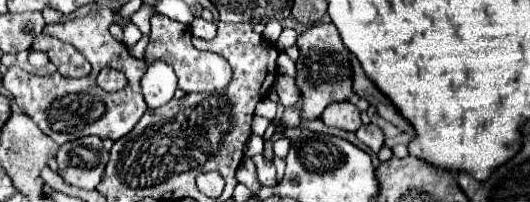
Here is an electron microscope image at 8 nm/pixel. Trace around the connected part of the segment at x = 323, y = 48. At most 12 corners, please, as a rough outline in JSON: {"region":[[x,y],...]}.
{"region":[[333,23],[299,35],[301,117],[347,101],[351,63]]}

